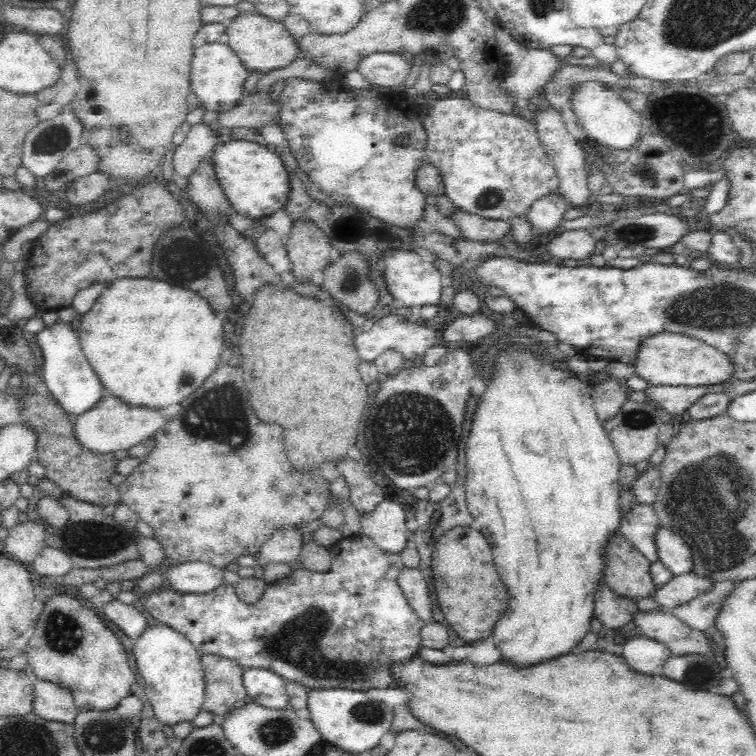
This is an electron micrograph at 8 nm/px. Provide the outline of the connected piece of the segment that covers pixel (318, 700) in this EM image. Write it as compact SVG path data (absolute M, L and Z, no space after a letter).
M340 687L310 689L305 712L324 741L350 753L361 753L378 746L393 724L393 709L386 703L372 699L364 691Z

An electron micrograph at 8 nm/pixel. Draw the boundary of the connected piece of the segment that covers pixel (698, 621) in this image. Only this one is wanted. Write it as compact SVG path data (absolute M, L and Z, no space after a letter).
M730 579L718 581L712 586L712 590L696 596L690 602L674 607L672 613L678 617L678 620L688 624L688 627L709 632L714 628L717 613L723 608L724 598L728 598L728 594L734 588L736 581Z

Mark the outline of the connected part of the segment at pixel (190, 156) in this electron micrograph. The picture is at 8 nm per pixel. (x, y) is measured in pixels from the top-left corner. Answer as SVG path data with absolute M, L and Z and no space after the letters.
M203 123L191 126L188 135L175 149L172 164L175 174L189 177L198 163L216 146L216 126Z

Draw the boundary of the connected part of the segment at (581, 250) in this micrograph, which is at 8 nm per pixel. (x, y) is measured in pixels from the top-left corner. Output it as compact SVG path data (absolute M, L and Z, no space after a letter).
M588 229L567 230L552 238L546 248L560 262L569 258L580 260L599 250L596 238Z

